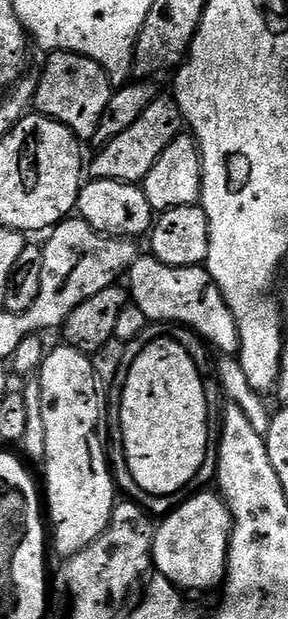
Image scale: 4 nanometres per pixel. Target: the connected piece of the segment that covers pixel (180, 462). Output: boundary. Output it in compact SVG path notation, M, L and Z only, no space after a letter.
M171 338L152 342L129 365L120 419L124 455L138 488L173 496L195 480L208 458L207 393L194 360Z

